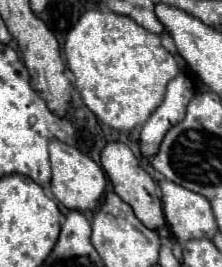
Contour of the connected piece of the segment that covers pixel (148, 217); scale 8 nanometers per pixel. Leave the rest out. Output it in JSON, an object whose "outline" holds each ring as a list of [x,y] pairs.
{"outline":[[[110,141],[104,145],[102,153],[100,153],[100,161],[102,167],[108,175],[108,179],[114,185],[114,191],[122,197],[122,201],[130,203],[130,207],[134,209],[136,217],[150,229],[158,229],[162,237],[168,237],[168,231],[164,227],[164,215],[162,215],[162,199],[160,199],[160,191],[158,185],[154,183],[154,179],[140,167],[136,155],[130,151],[128,145],[120,143],[120,141]]]}

